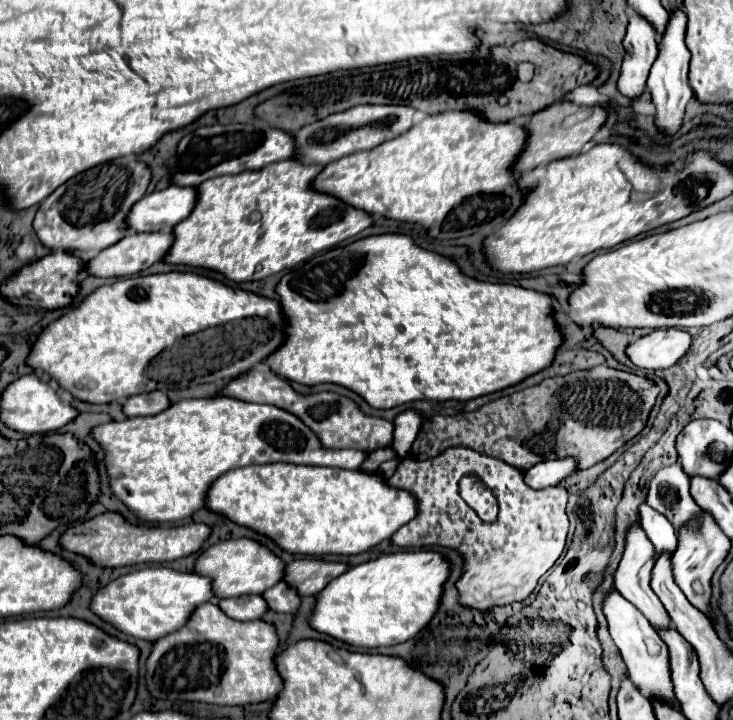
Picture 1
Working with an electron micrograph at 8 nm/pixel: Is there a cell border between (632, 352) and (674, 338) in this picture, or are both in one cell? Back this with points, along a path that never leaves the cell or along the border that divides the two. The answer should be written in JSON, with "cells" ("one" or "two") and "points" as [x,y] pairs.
{"cells":"one","points":[[654,345]]}

